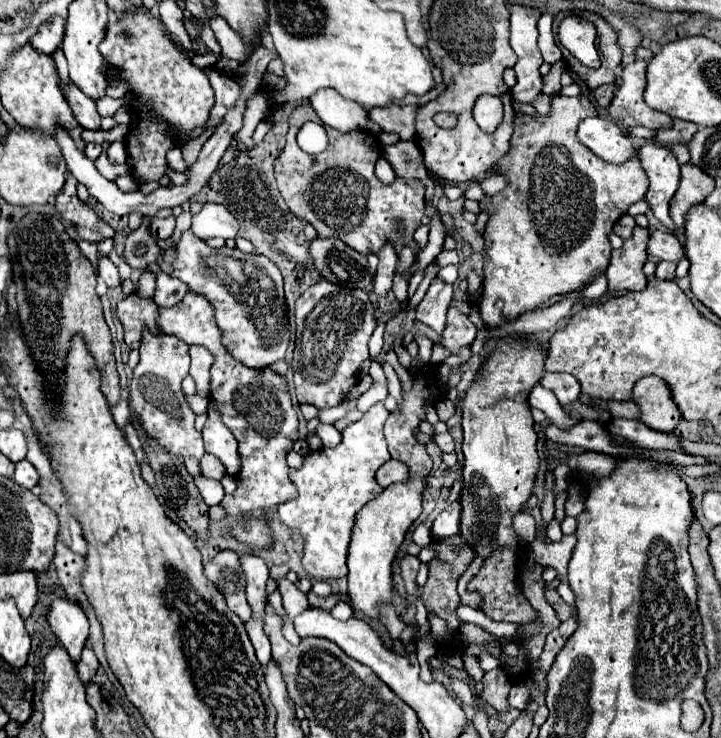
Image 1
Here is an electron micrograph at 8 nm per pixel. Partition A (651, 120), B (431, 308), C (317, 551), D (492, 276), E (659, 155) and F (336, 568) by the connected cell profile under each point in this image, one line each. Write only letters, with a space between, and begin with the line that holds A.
A
B
C F
D
E

